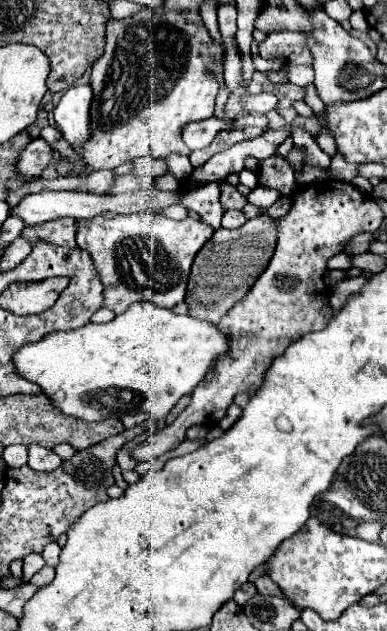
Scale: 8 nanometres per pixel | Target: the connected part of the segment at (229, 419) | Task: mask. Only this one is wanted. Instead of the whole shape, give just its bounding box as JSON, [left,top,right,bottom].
[219,404,243,430]

